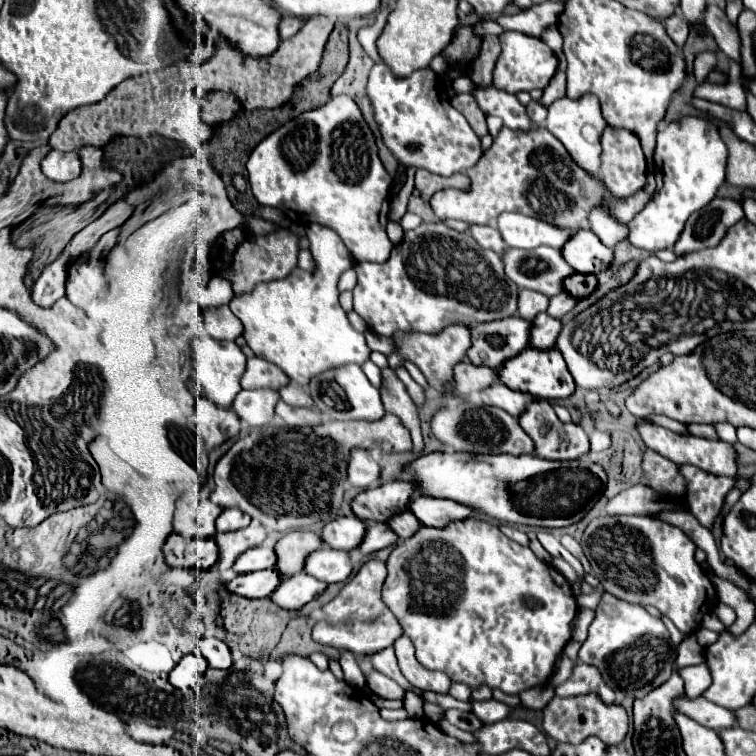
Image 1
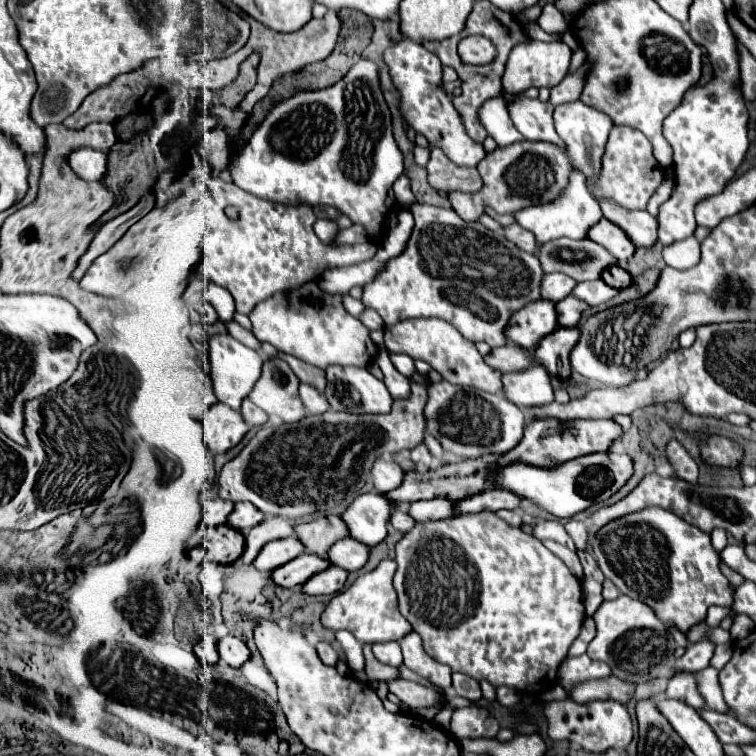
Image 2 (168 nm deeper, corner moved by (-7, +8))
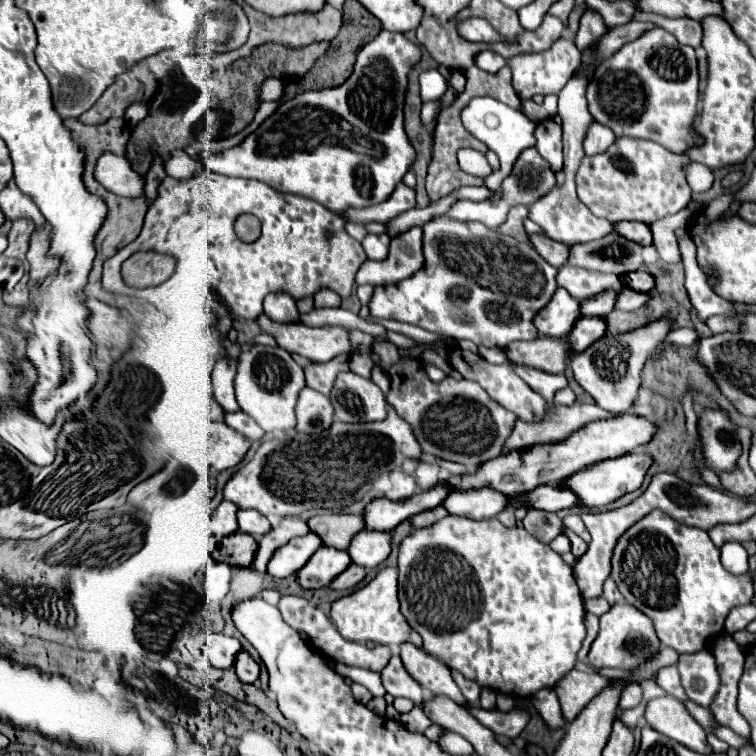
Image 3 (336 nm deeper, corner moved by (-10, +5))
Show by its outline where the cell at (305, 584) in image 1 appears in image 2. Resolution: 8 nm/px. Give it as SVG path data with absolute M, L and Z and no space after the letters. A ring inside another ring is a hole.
M329 567L321 573L317 573L311 581L307 581L303 585L303 593L307 595L333 595L337 591L341 591L341 587L347 581L347 571L341 567Z

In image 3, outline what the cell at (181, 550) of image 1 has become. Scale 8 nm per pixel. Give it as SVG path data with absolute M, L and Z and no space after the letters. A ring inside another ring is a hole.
M234 532L234 534L218 540L212 556L214 556L214 560L230 564L230 566L250 566L256 546L258 544L250 534Z

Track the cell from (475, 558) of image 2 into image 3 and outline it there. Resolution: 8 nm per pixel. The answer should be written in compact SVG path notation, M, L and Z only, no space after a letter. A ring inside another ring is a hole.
M446 516L428 528L414 530L410 536L406 536L402 540L400 554L398 554L398 570L400 570L398 598L400 598L402 614L408 620L408 624L422 636L424 650L428 654L436 656L438 660L442 660L448 668L462 672L468 680L474 680L480 686L492 688L492 690L502 692L502 694L510 694L510 696L518 696L518 698L530 698L530 696L534 696L534 692L538 692L546 686L554 688L556 682L562 680L562 676L566 676L574 668L576 654L578 654L578 650L586 638L586 628L584 628L586 610L584 610L582 594L580 594L578 584L572 576L572 568L564 560L560 566L560 554L556 554L548 544L530 536L524 528L518 528L518 526L506 528L496 518L468 520L468 518L458 518L458 516Z

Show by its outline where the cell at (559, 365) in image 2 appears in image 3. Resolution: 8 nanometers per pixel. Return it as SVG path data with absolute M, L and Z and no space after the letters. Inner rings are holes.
M578 318L574 328L568 334L568 344L570 352L580 352L586 350L594 340L604 336L606 332L606 322L604 318Z

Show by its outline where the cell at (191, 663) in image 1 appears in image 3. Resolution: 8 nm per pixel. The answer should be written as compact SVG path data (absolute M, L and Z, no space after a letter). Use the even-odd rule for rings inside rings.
M206 632L202 652L212 662L212 666L230 668L234 664L236 654L240 652L240 642L236 638L228 638L224 634Z

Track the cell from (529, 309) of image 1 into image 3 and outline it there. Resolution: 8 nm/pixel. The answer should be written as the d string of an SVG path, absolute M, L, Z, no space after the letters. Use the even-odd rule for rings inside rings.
M562 266L558 270L558 286L566 288L576 300L582 300L602 290L620 288L622 282L614 274L600 274L600 272L574 268L574 266Z

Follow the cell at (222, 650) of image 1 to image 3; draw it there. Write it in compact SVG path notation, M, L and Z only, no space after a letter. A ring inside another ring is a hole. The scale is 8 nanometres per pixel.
M238 652L238 656L236 656L236 660L234 660L234 670L236 670L236 674L238 674L238 678L242 680L242 682L254 682L256 678L258 678L258 674L260 674L260 668L258 668L258 664L254 662L254 658L248 654L248 652Z

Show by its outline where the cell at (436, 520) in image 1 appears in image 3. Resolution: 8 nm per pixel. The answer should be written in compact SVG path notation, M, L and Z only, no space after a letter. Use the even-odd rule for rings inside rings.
M538 486L534 492L522 492L522 496L510 498L512 508L538 508L546 512L558 512L562 508L570 508L578 504L576 496L570 490L564 490L560 486Z

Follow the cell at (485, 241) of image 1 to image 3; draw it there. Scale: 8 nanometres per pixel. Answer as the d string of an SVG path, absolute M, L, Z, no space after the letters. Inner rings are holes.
M528 234L528 240L532 244L532 248L552 266L560 268L566 264L566 256L568 256L568 246L556 240L550 240L546 234Z

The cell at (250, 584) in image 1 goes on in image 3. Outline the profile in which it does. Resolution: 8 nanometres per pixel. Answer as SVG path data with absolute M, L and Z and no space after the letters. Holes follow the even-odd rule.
M322 546L314 556L296 572L296 580L302 588L324 588L350 566L350 556L346 550L336 550Z

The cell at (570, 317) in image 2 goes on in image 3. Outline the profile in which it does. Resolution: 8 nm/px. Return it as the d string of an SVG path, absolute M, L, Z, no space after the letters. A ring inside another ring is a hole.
M606 290L582 300L582 316L606 316L614 308L614 296L614 290Z

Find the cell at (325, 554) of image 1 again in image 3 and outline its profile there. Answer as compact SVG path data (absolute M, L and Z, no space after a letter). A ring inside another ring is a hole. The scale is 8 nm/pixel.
M362 530L350 542L348 554L354 564L364 566L364 568L376 568L390 554L390 534Z

